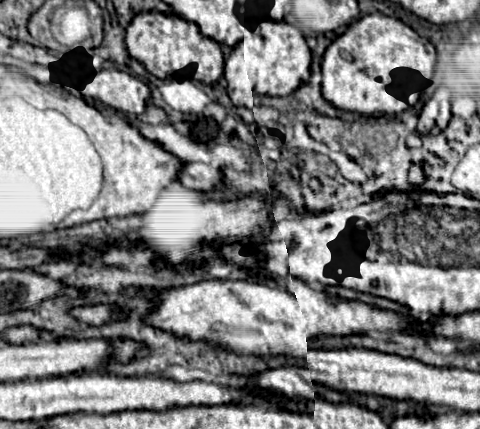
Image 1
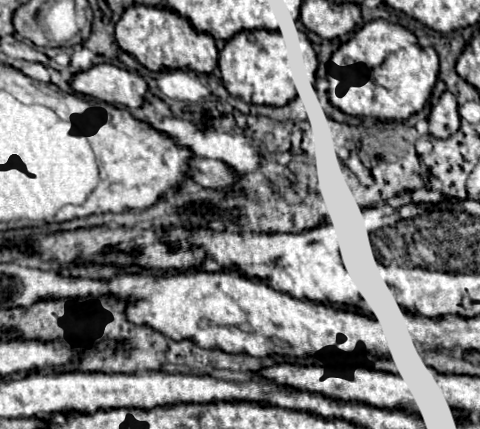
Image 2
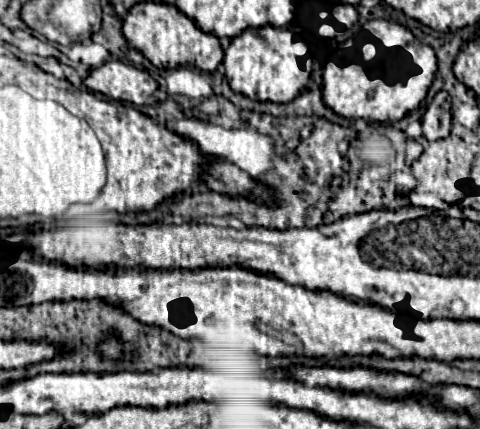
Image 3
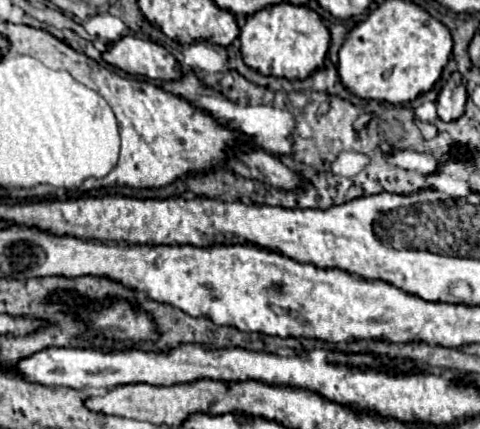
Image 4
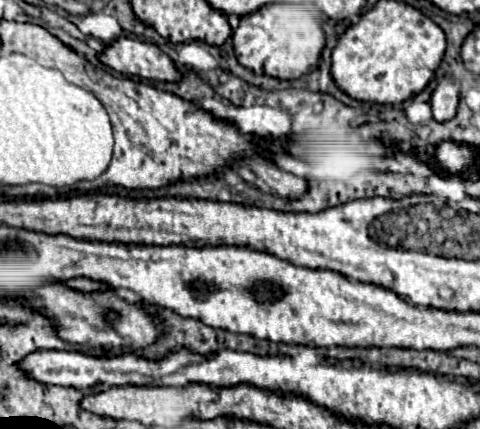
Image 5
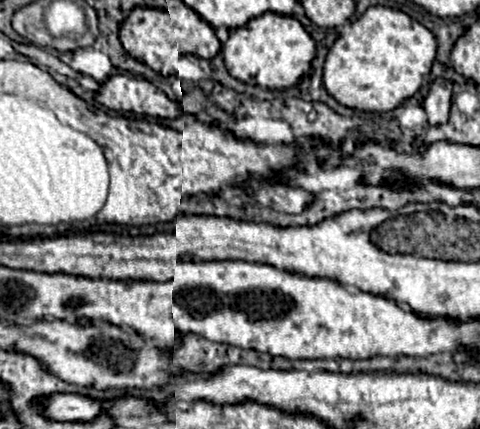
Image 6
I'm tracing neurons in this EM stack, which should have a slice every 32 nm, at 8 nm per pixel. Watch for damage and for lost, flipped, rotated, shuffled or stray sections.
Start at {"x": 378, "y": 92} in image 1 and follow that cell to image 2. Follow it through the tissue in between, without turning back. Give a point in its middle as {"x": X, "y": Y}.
{"x": 384, "y": 73}

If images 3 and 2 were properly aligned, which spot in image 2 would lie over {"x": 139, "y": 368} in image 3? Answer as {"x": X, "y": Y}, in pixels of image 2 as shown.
{"x": 128, "y": 373}

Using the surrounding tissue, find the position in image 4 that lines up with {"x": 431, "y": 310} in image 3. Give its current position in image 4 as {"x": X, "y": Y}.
{"x": 440, "y": 292}

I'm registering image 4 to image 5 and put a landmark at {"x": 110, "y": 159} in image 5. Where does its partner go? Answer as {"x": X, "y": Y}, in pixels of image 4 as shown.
{"x": 118, "y": 159}

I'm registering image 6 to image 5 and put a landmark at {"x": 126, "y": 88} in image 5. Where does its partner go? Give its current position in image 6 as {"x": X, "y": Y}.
{"x": 119, "y": 125}

